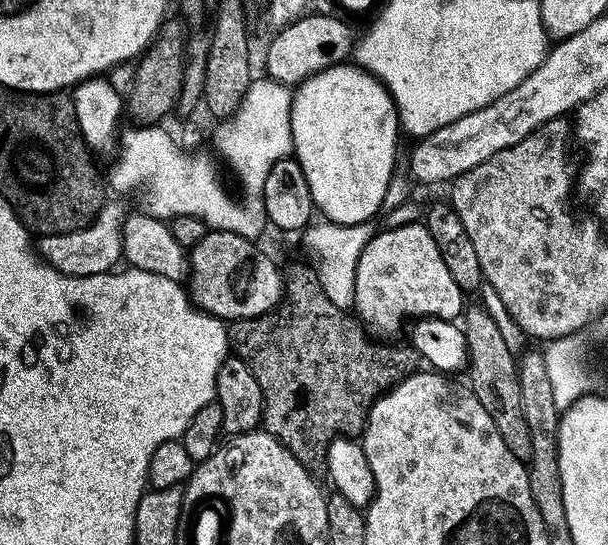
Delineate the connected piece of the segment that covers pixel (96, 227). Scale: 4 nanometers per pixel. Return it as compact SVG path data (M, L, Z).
M104 205L98 216L90 226L72 234L52 234L38 243L37 250L45 259L47 265L52 266L58 274L70 278L88 278L112 273L118 262L124 261L123 256L123 223L129 217L119 206Z

